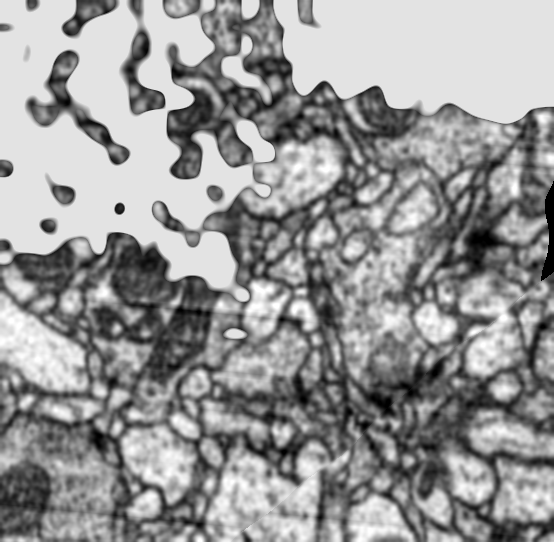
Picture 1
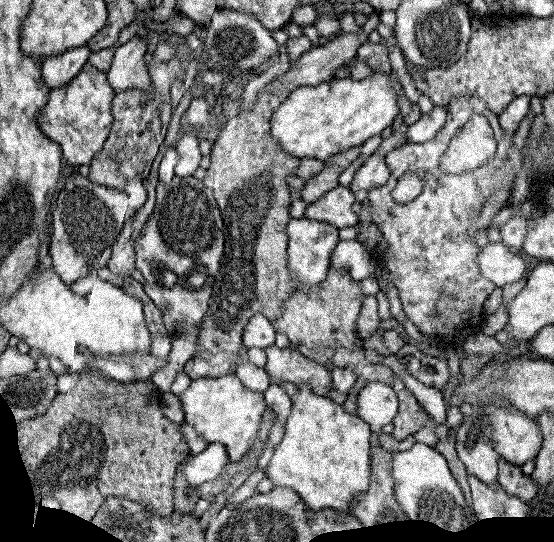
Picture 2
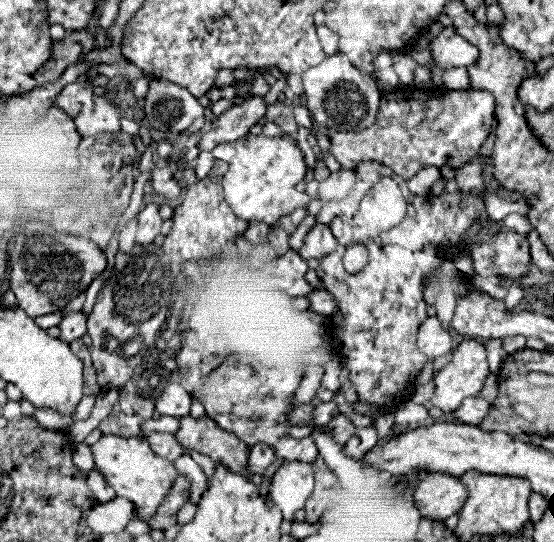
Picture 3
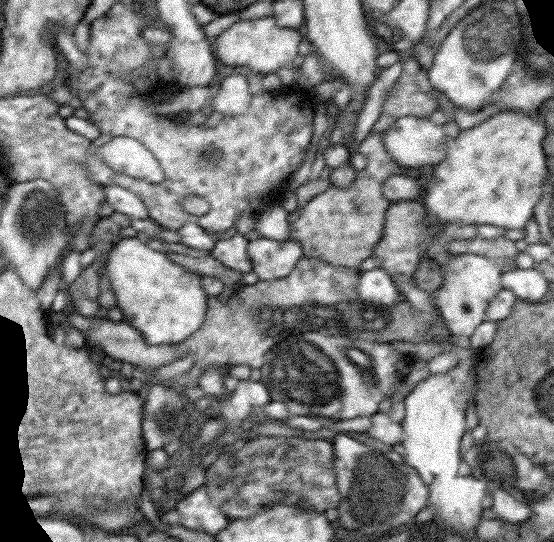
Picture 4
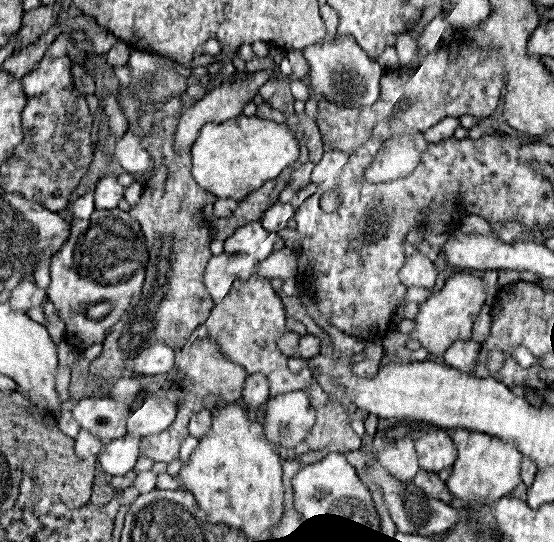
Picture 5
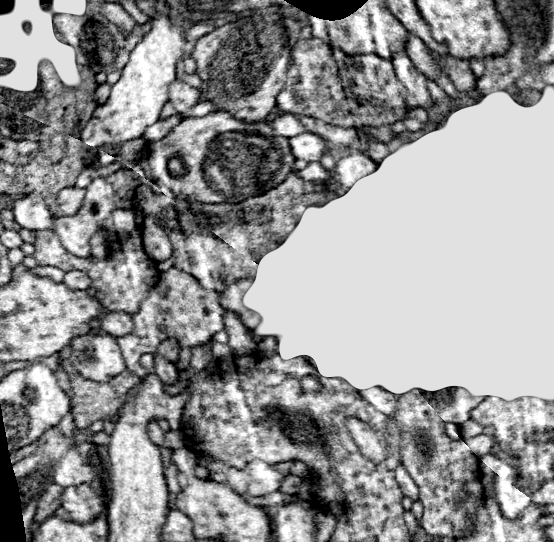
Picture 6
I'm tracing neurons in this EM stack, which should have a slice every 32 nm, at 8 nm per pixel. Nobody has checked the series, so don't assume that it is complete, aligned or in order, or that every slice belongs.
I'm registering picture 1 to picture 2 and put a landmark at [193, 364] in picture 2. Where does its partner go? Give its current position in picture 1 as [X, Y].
[127, 411]

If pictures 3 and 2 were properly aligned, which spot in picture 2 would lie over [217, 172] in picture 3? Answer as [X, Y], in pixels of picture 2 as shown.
[265, 109]

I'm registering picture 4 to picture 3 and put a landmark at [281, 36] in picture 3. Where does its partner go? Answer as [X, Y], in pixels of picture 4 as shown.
[48, 353]

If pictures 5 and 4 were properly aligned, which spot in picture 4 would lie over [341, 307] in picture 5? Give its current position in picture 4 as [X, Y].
[291, 147]

